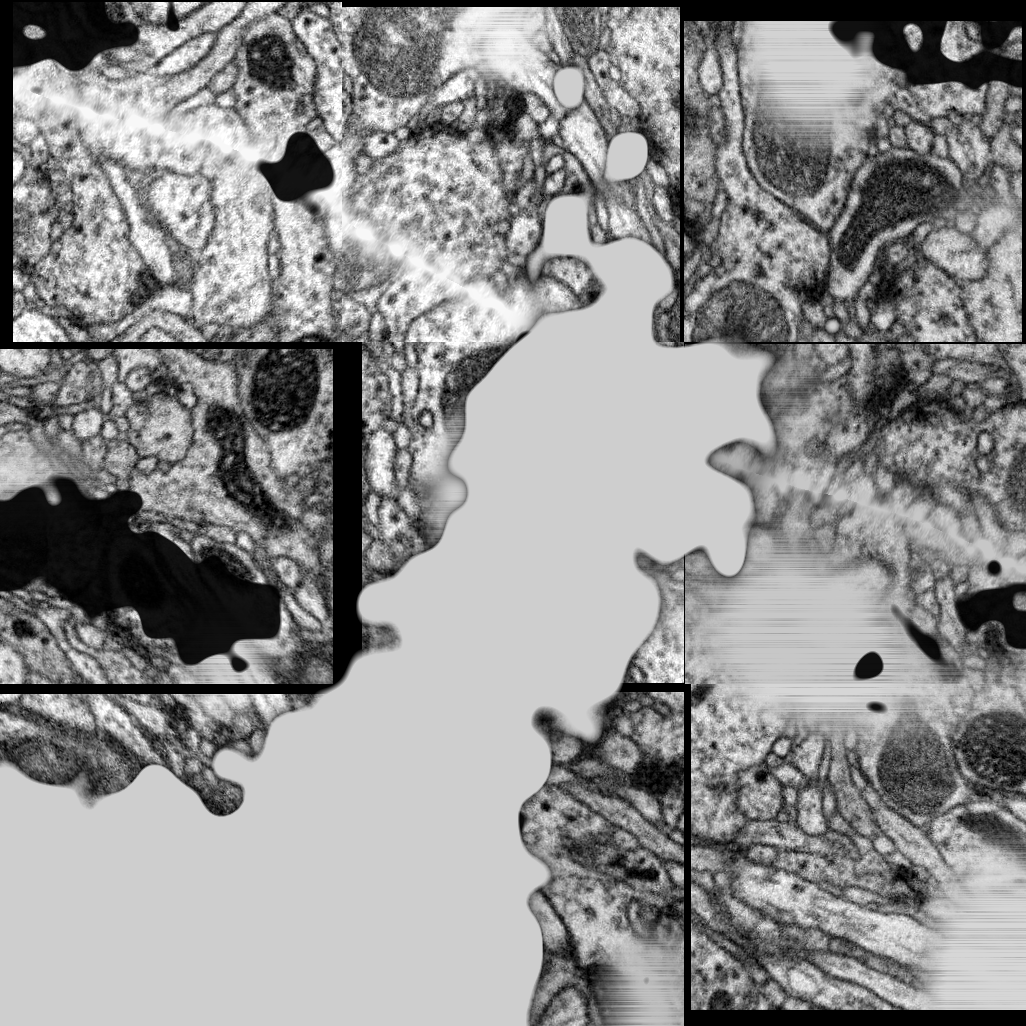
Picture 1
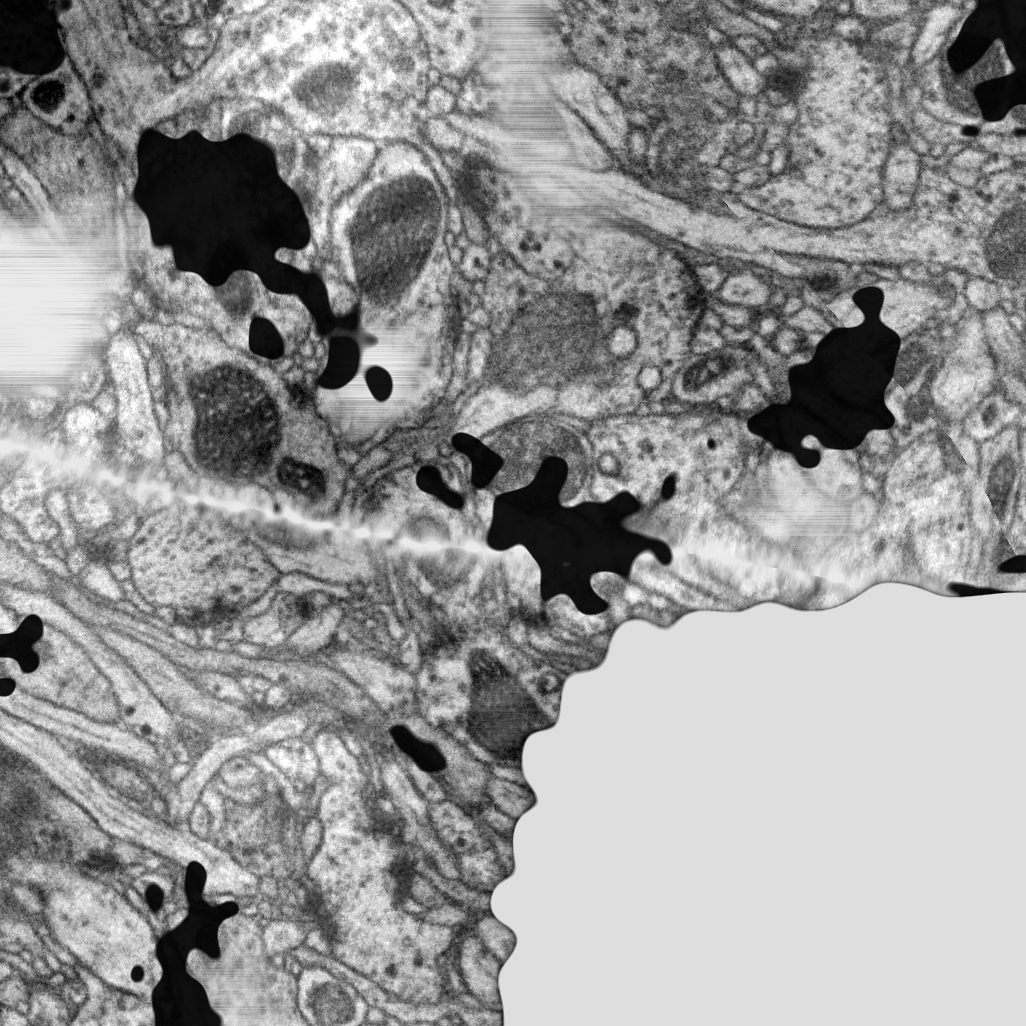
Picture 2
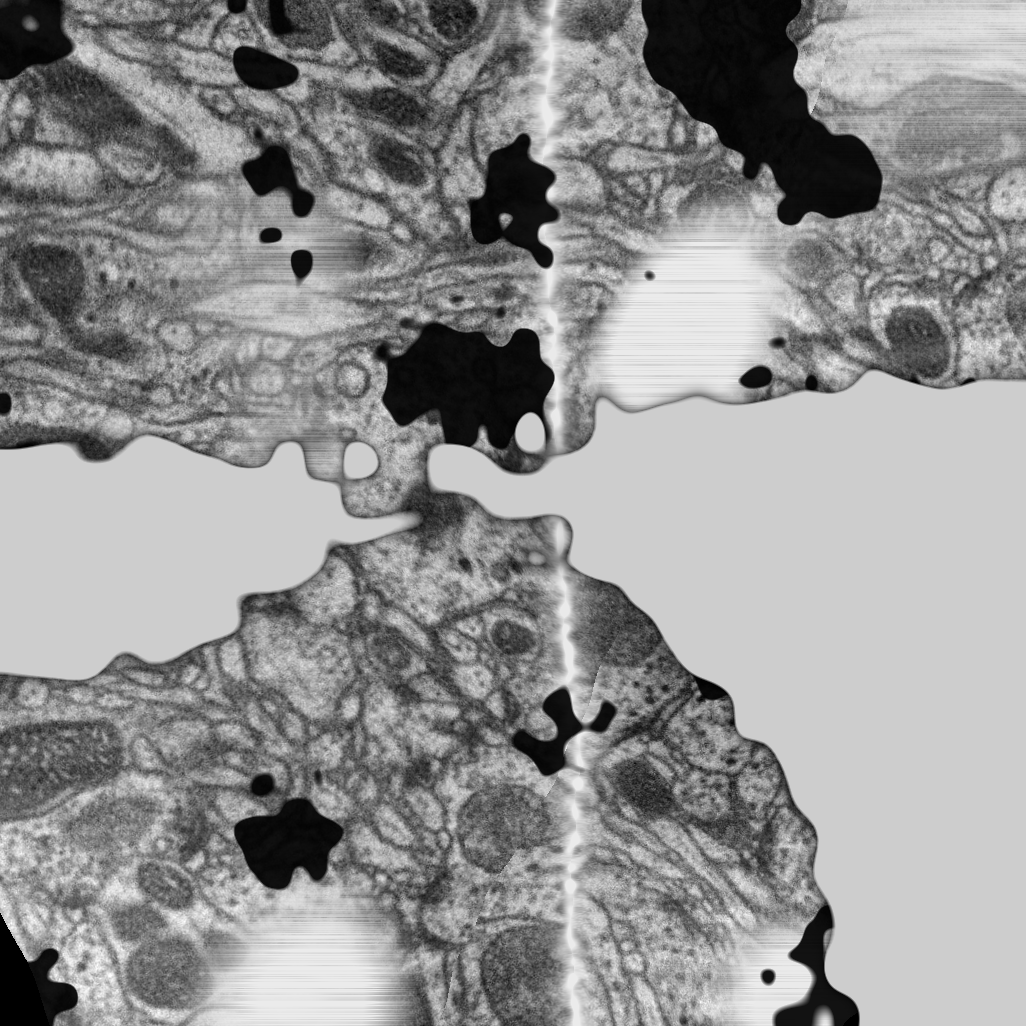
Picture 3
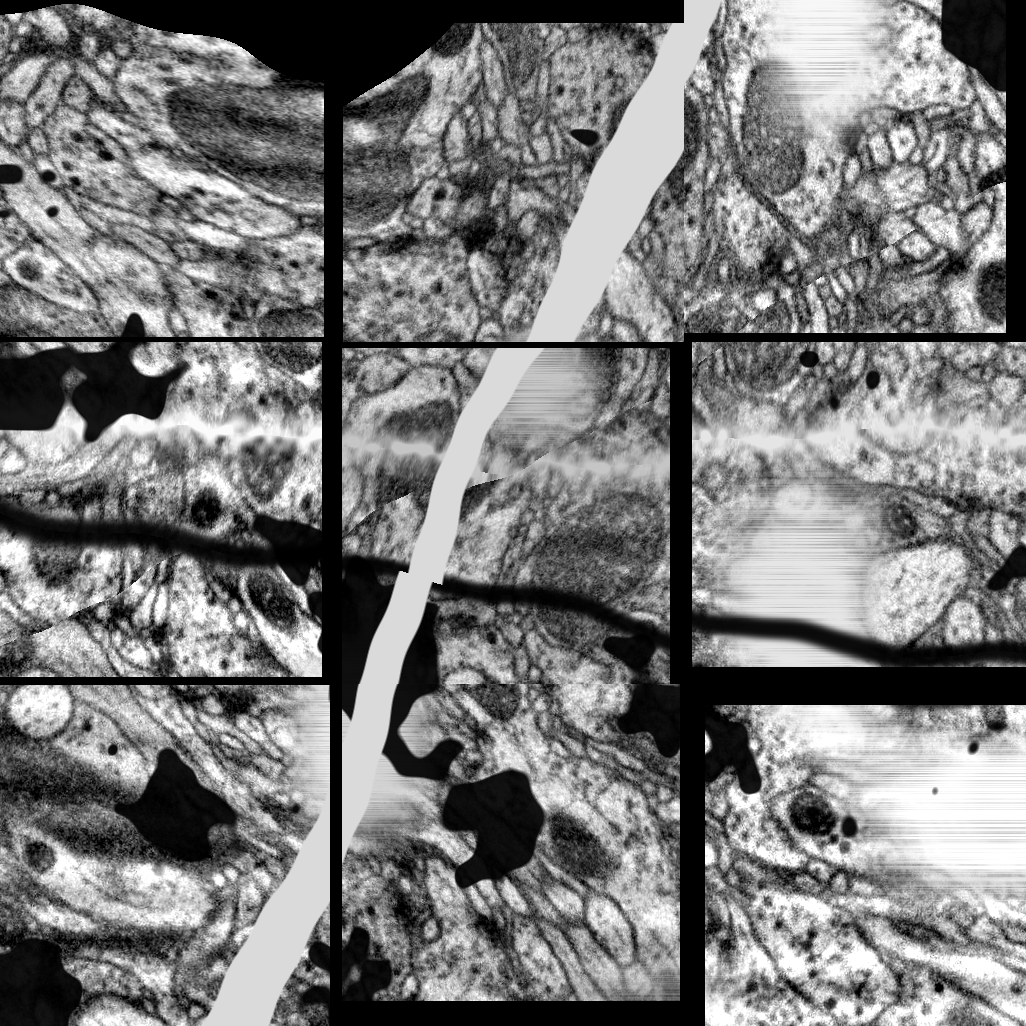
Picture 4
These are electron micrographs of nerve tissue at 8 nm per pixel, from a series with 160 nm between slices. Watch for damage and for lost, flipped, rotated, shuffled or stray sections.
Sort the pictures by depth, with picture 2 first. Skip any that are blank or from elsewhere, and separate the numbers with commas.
2, 4, 1, 3

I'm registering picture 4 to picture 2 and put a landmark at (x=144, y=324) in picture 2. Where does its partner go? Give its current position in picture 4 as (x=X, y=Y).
(x=169, y=464)

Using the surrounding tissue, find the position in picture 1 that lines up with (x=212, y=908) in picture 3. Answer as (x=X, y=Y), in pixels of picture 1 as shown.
(x=1017, y=356)

